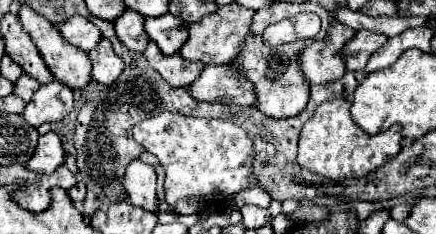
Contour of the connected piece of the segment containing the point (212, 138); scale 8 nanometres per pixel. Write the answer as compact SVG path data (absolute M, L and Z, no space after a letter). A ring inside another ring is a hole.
M160 113L134 125L132 135L136 143L160 159L166 171L166 203L170 205L188 195L204 195L206 203L218 205L218 199L228 201L234 193L256 185L252 179L252 143L232 121Z

